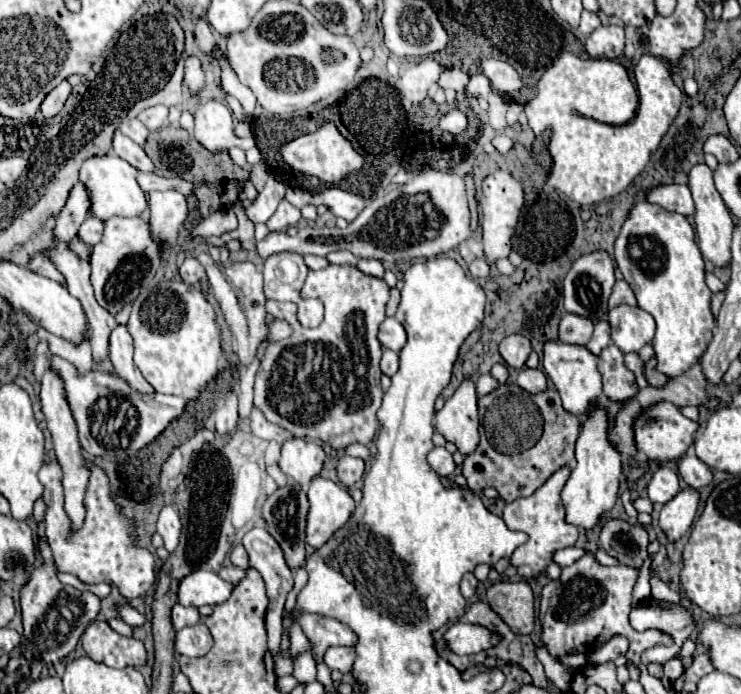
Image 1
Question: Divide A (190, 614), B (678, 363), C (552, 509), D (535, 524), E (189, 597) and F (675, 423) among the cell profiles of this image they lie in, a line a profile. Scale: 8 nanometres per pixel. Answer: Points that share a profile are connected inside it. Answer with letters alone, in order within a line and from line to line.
A
B
C D
E
F

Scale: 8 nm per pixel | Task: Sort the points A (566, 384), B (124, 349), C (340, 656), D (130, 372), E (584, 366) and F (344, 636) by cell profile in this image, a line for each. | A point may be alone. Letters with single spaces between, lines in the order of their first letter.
A E
B D
C
F

